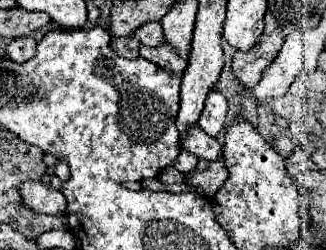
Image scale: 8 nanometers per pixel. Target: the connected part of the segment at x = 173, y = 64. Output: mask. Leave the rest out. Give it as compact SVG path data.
M162 44L162 46L156 46L156 48L146 48L146 46L140 46L140 56L154 62L156 66L176 74L176 76L182 76L188 62L184 58L180 58L176 54L176 50L172 50L172 46L168 44Z

